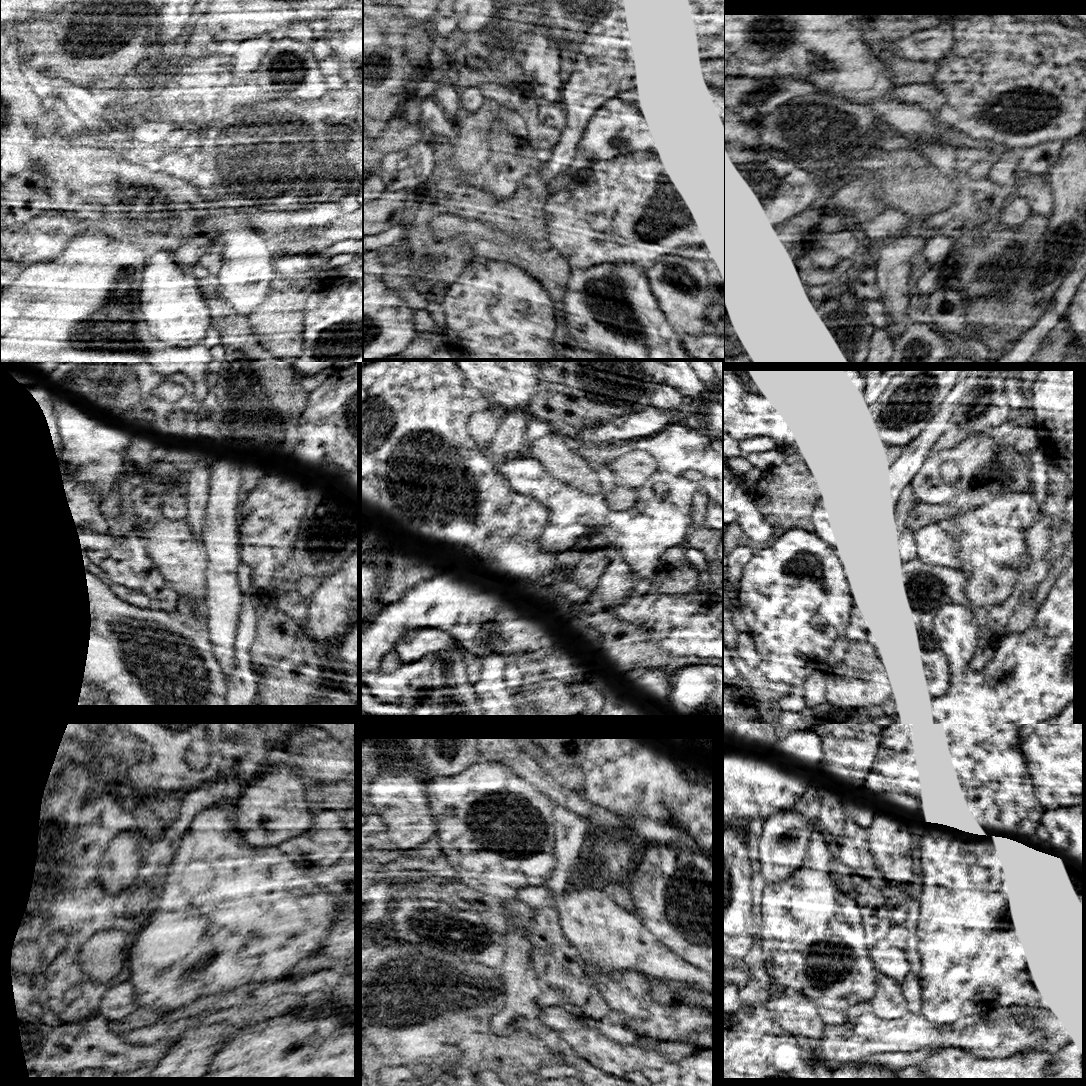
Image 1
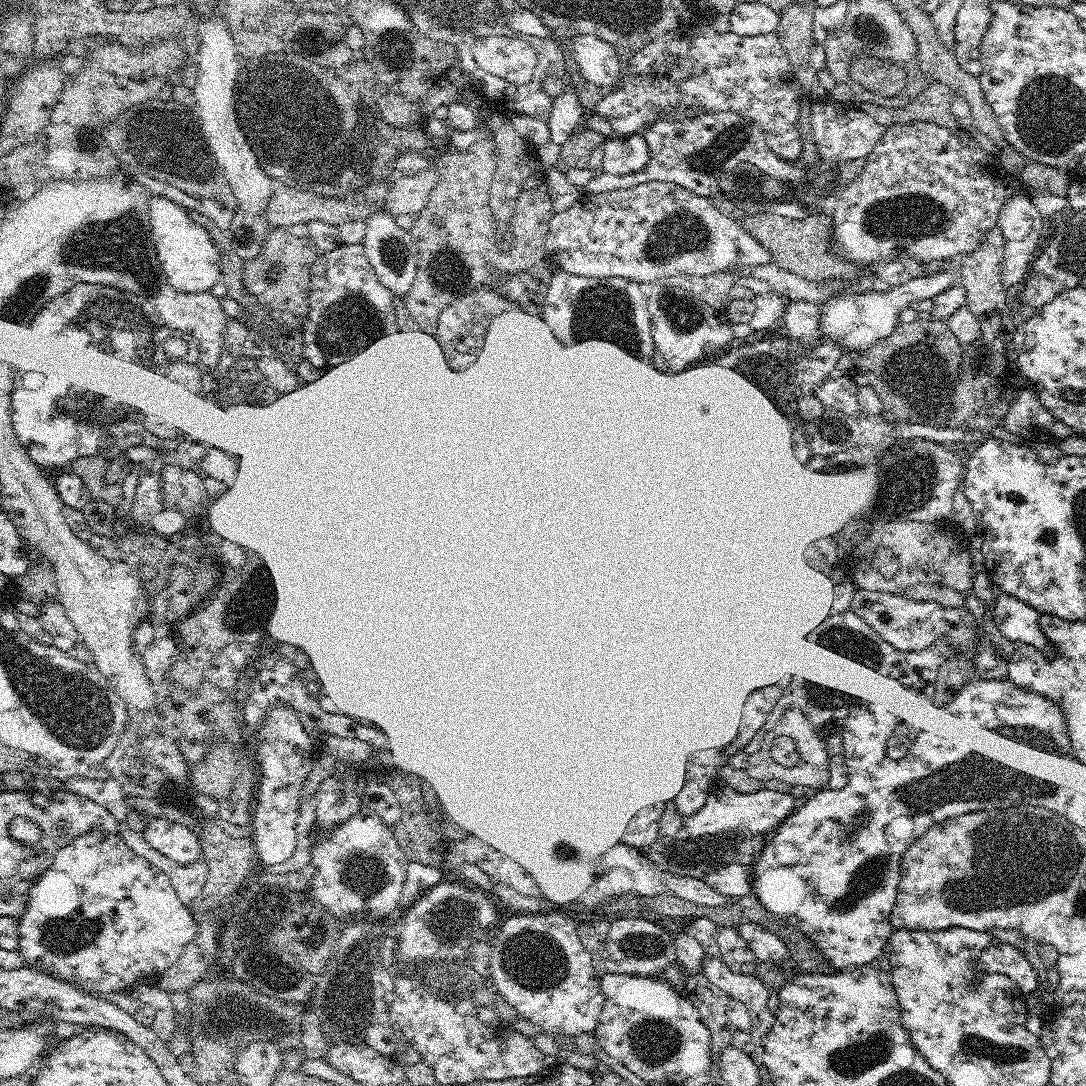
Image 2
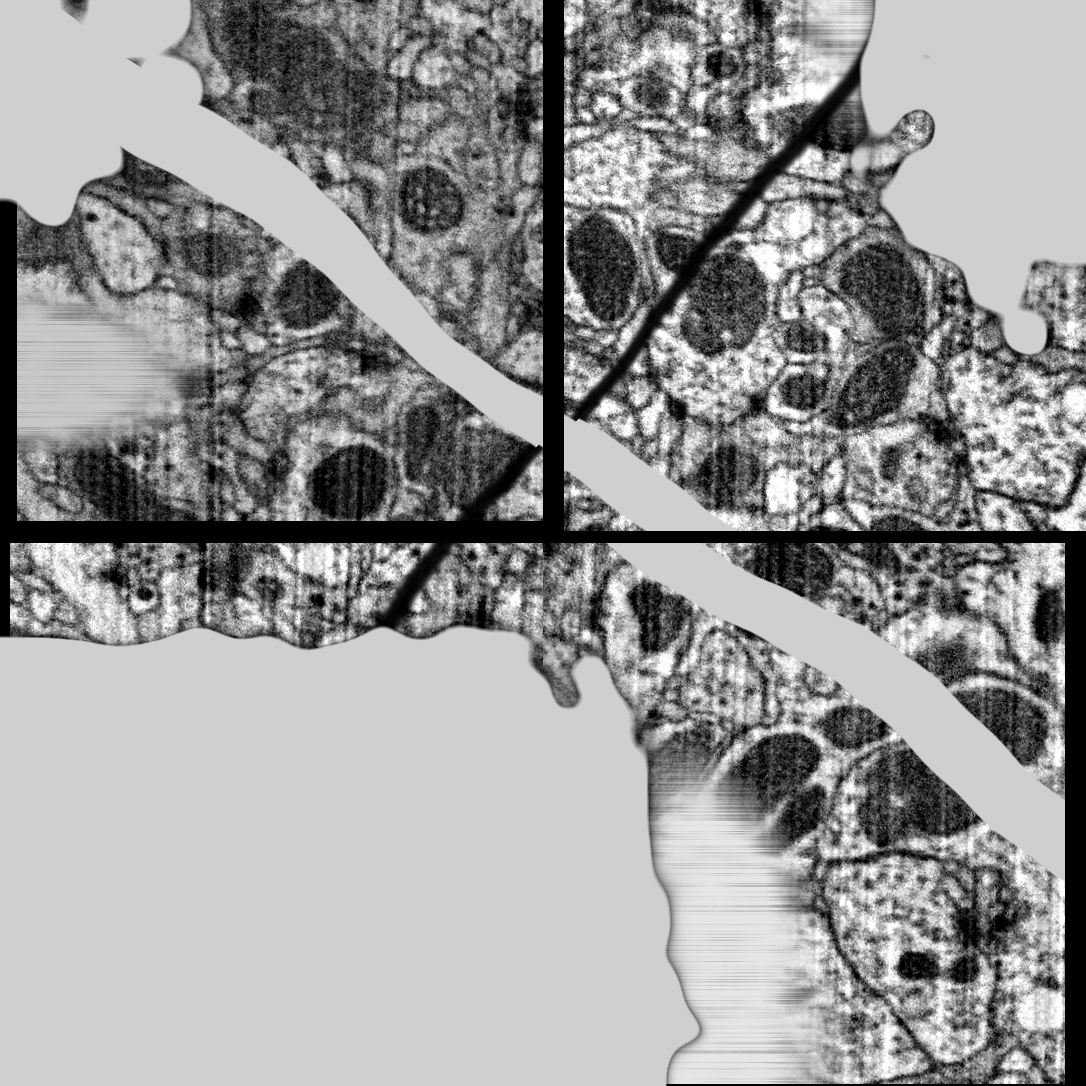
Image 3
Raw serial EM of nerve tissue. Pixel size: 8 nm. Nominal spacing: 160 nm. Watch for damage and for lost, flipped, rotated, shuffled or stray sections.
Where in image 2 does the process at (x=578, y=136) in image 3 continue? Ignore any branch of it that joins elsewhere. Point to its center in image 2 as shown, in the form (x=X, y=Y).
(x=694, y=153)

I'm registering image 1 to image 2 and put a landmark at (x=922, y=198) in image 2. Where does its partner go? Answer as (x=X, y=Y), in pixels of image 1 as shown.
(x=1010, y=93)

